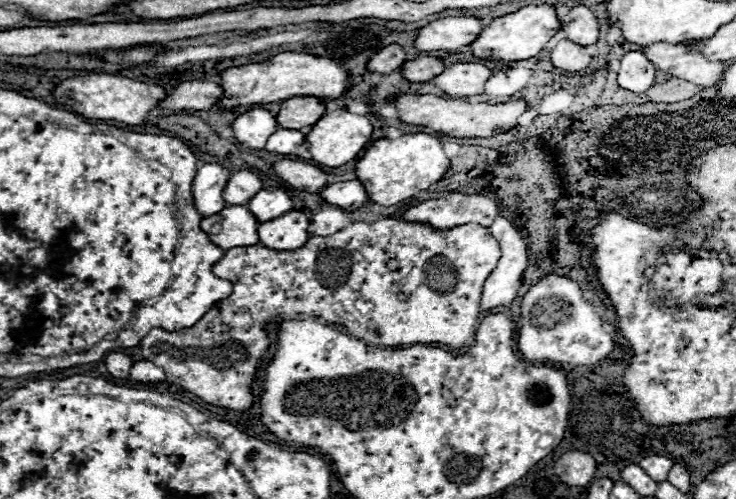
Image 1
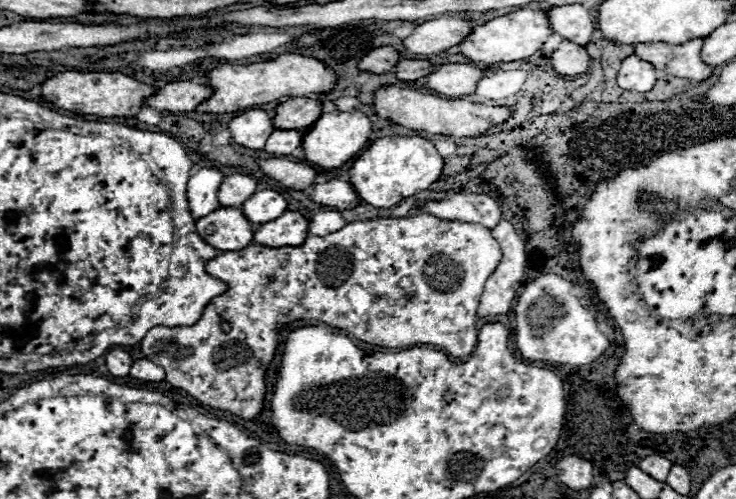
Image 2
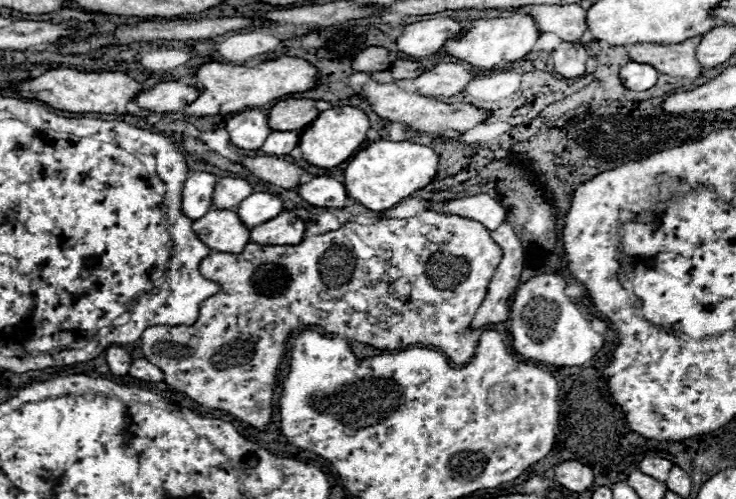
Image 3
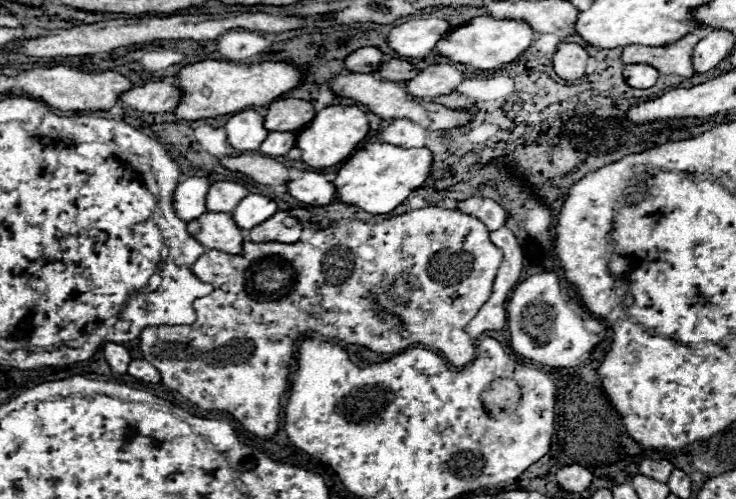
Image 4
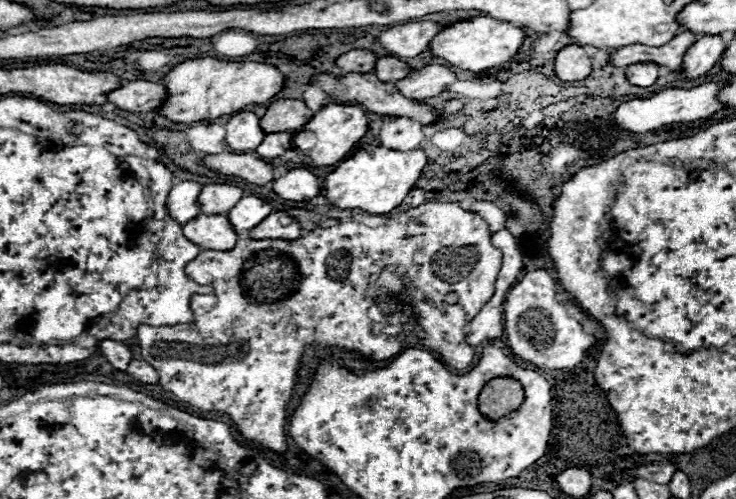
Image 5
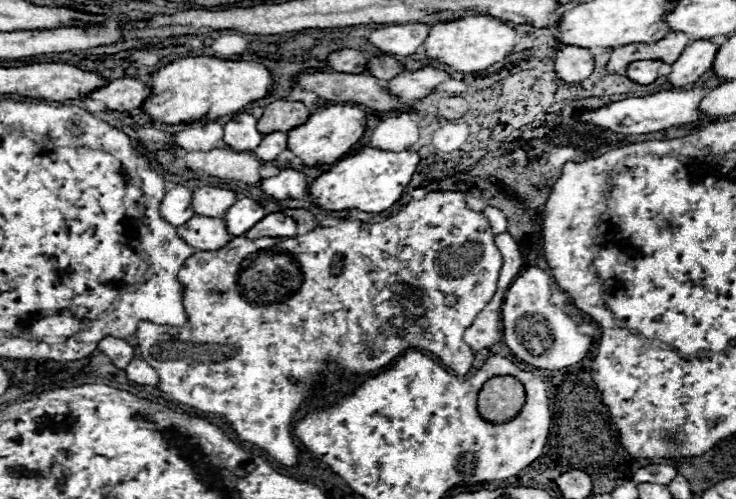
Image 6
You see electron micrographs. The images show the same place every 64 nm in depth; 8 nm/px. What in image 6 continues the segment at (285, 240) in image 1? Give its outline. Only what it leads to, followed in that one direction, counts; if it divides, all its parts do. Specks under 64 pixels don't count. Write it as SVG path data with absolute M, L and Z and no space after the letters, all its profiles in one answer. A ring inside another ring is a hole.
M274 212L274 214L268 214L266 218L262 218L262 222L258 222L258 226L254 226L254 230L248 230L244 236L246 238L262 238L262 236L294 238L296 222L282 212Z

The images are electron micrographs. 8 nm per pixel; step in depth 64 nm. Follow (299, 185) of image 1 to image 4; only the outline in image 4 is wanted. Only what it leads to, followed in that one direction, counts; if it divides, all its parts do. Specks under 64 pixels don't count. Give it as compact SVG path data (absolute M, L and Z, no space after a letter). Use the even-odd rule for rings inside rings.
M260 154L224 156L220 158L220 164L230 172L240 172L250 180L266 186L284 186L288 180L288 168L284 164Z

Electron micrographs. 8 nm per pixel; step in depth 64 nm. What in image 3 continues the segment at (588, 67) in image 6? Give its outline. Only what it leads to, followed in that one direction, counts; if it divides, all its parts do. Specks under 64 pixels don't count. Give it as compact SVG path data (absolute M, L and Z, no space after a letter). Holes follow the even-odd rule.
M562 42L554 52L552 52L552 62L554 70L564 76L564 78L576 78L586 72L586 50L584 46L576 42Z

